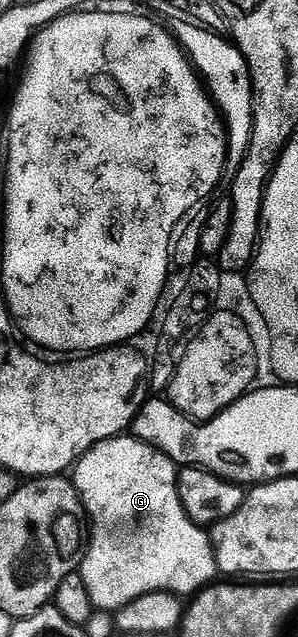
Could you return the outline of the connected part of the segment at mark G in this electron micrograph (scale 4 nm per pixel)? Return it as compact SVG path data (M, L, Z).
M131 436L111 438L90 448L76 461L70 481L80 493L90 523L90 537L78 573L97 611L118 611L135 598L159 590L167 590L177 596L192 596L205 589L215 579L212 577L217 577L216 551L209 531L190 520L184 511L177 463L167 458L161 450Z

